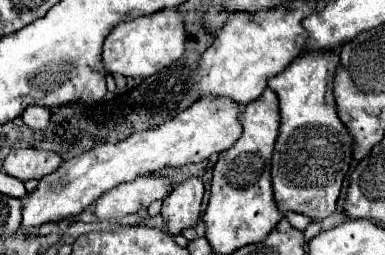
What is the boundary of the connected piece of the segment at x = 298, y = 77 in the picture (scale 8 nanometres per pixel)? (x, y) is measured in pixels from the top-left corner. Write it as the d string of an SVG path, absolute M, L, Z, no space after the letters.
M326 50L324 54L300 54L284 72L272 76L268 86L278 94L280 100L280 136L276 142L276 152L272 156L272 184L274 184L274 198L280 206L280 212L300 212L310 216L312 220L322 220L336 210L336 200L342 190L344 176L352 162L354 140L348 128L336 114L334 102L334 72L338 66L338 52Z

